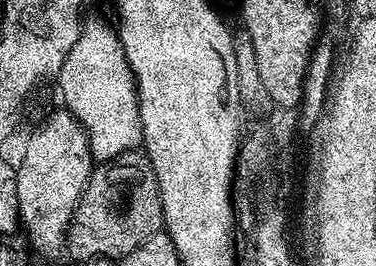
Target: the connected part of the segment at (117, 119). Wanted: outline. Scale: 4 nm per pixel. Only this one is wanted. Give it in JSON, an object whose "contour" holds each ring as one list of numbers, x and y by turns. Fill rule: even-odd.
{"contour":[[86,20,81,27,81,34,71,47,67,59,59,74,61,81,61,97,65,100,64,108,73,114,75,120,85,129,89,136,92,160,97,163,114,161,119,155,134,152,142,144,141,116,137,102,137,82,133,80,133,72,127,63,127,55,121,46,118,30,101,21]]}

